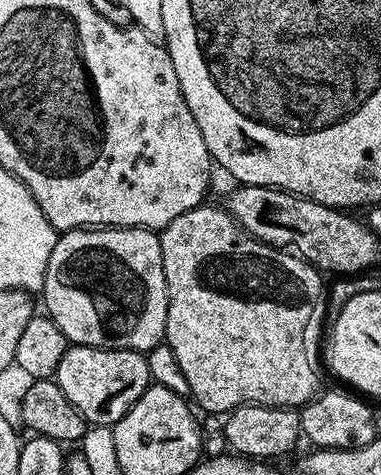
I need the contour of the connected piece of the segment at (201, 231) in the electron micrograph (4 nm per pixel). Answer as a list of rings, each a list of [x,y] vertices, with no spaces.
[[[202,205],[175,217],[175,221],[171,221],[171,225],[167,225],[160,232],[163,273],[165,284],[169,286],[164,342],[169,343],[172,351],[175,352],[175,358],[179,360],[179,369],[187,373],[191,399],[198,408],[201,406],[205,411],[228,413],[234,407],[247,403],[258,403],[260,407],[300,409],[312,401],[323,387],[321,384],[321,367],[323,371],[323,327],[321,331],[321,322],[325,319],[325,311],[327,312],[327,283],[324,283],[320,271],[314,273],[313,279],[297,279],[297,271],[289,271],[289,267],[281,267],[281,263],[277,263],[277,255],[273,255],[275,251],[273,247],[269,250],[269,259],[265,259],[265,255],[253,255],[253,259],[249,259],[249,251],[217,251],[217,255],[205,255],[205,247],[213,247],[213,235],[233,235],[233,231],[229,231],[229,222],[233,220],[233,216],[228,210],[221,208],[220,211],[217,207],[209,206]]]

